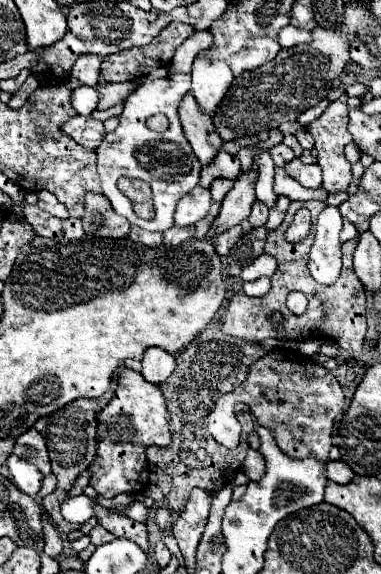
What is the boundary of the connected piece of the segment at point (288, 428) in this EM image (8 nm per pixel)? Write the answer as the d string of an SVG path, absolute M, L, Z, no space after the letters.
M290 349L268 351L264 357L256 359L256 363L252 363L248 379L240 383L240 387L220 395L214 409L206 417L206 427L222 445L228 445L228 433L234 433L236 429L236 403L246 403L258 423L274 431L278 447L284 455L294 459L314 457L322 463L328 461L328 451L332 449L332 427L336 415L340 415L346 407L338 379L312 357Z

